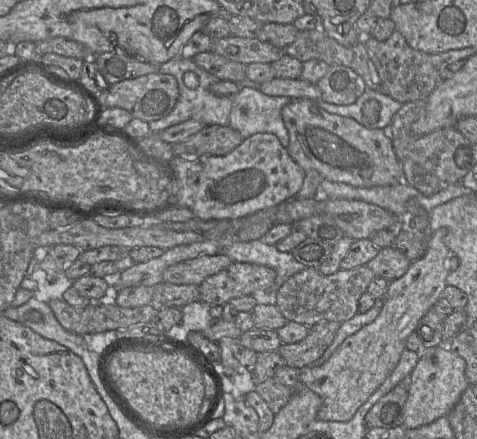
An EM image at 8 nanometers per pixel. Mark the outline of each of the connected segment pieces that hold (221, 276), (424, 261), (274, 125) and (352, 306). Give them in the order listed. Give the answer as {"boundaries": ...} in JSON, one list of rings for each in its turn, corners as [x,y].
{"boundaries":[[[[232,262],[199,285],[199,299],[210,306],[224,305],[233,298],[270,288],[275,278],[275,270],[267,266]]],[[[447,228],[432,232],[424,255],[412,262],[402,277],[389,282],[382,299],[382,310],[372,323],[347,337],[322,365],[299,369],[300,382],[322,399],[318,419],[349,421],[395,369],[409,335],[416,330],[422,317],[435,305],[447,286],[446,277],[450,272],[444,265],[449,253],[444,243],[447,234]]],[[[244,83],[231,97],[229,126],[246,139],[257,133],[275,135],[287,148],[288,131],[281,115],[282,108],[292,99],[287,96],[269,96],[257,89],[259,84]]],[[[367,265],[350,270],[339,269],[331,275],[322,275],[318,269],[306,267],[283,283],[277,292],[275,305],[287,321],[308,327],[321,321],[336,321],[342,324],[358,313],[359,299],[374,278],[373,271]]]]}

